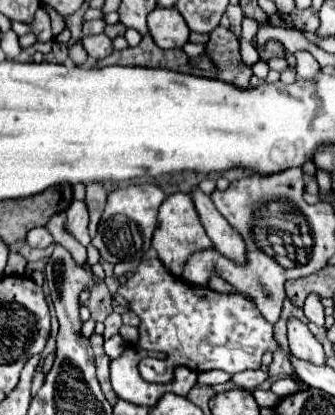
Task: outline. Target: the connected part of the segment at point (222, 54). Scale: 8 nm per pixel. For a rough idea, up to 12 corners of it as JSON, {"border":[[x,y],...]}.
{"border":[[213,29],[205,53],[209,73],[237,87],[253,71],[243,63],[231,29]]}

